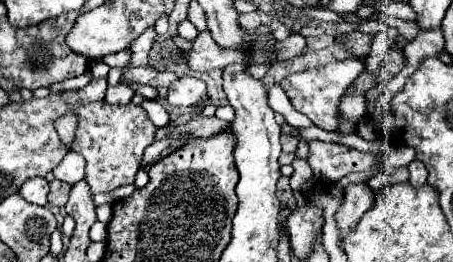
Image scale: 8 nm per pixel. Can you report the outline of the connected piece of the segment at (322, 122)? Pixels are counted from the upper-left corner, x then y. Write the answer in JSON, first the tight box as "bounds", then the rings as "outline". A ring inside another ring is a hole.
{"bounds":[279,58,365,130],"outline":[[[349,58],[341,62],[331,62],[323,68],[313,68],[305,70],[299,74],[291,74],[279,82],[279,86],[285,90],[287,98],[291,100],[293,108],[303,112],[311,122],[323,130],[337,130],[339,120],[337,120],[337,106],[345,90],[359,78],[359,74],[365,70],[365,62],[361,58]]]}

